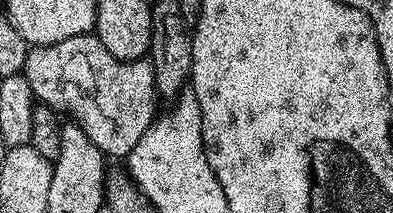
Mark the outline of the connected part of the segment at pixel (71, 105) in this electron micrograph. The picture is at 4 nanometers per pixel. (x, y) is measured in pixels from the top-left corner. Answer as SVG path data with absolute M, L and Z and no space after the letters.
M93 34L31 47L26 54L24 75L35 101L58 114L67 112L67 117L83 128L107 158L127 156L132 146L144 138L144 130L154 123L159 111L160 97L149 59L112 58Z

